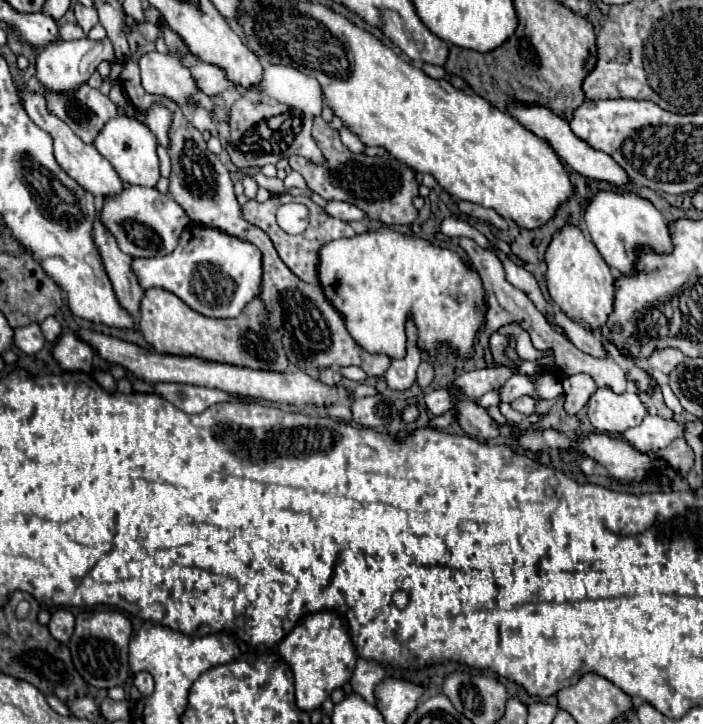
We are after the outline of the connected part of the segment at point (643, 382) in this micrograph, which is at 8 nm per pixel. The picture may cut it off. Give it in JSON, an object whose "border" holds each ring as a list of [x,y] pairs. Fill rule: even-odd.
{"border":[[[634,364],[634,368],[628,372],[628,380],[642,392],[650,392],[650,378],[648,372],[644,368],[640,368],[638,364]]]}

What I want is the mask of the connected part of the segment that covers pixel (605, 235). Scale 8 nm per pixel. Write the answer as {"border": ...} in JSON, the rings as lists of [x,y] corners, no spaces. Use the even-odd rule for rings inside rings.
{"border":[[[598,190],[584,212],[586,228],[590,238],[608,266],[616,268],[620,274],[632,274],[636,262],[636,246],[648,246],[654,252],[666,254],[672,252],[670,230],[662,214],[654,204],[634,192],[616,192],[616,190]]]}

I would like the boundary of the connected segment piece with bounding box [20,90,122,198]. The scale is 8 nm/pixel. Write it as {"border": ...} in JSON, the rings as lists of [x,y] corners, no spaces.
{"border":[[[22,90],[20,92],[20,98],[24,102],[24,110],[26,114],[42,128],[46,130],[52,140],[54,140],[54,156],[56,156],[56,162],[66,170],[68,176],[72,176],[84,190],[92,192],[94,196],[98,198],[104,198],[104,196],[114,196],[122,190],[122,180],[118,178],[116,170],[112,168],[112,164],[102,158],[98,154],[98,150],[92,146],[92,144],[84,144],[70,128],[68,124],[64,124],[58,116],[54,116],[52,112],[48,112],[46,108],[46,100],[44,100],[44,94],[42,92],[28,92],[28,90]]]}

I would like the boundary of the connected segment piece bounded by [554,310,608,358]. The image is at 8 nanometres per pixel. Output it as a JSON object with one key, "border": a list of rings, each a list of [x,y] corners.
{"border":[[[556,310],[554,322],[560,324],[560,326],[566,330],[570,342],[572,342],[578,350],[582,350],[582,352],[586,352],[586,354],[590,354],[590,356],[594,356],[594,358],[604,358],[604,356],[608,356],[608,350],[604,348],[600,336],[598,336],[596,332],[592,332],[590,328],[586,328],[584,324],[572,322],[572,320],[570,320],[564,312],[560,312],[560,310]]]}

